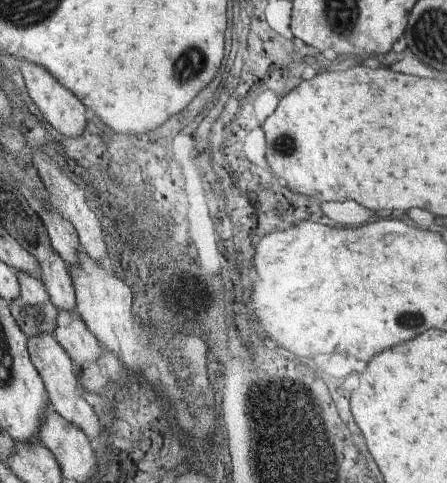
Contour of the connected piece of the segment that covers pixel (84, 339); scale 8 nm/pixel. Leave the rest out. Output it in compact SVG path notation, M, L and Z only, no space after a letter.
M59 310L58 326L53 336L79 365L80 374L84 364L97 362L103 352L98 340L88 330L77 312Z

